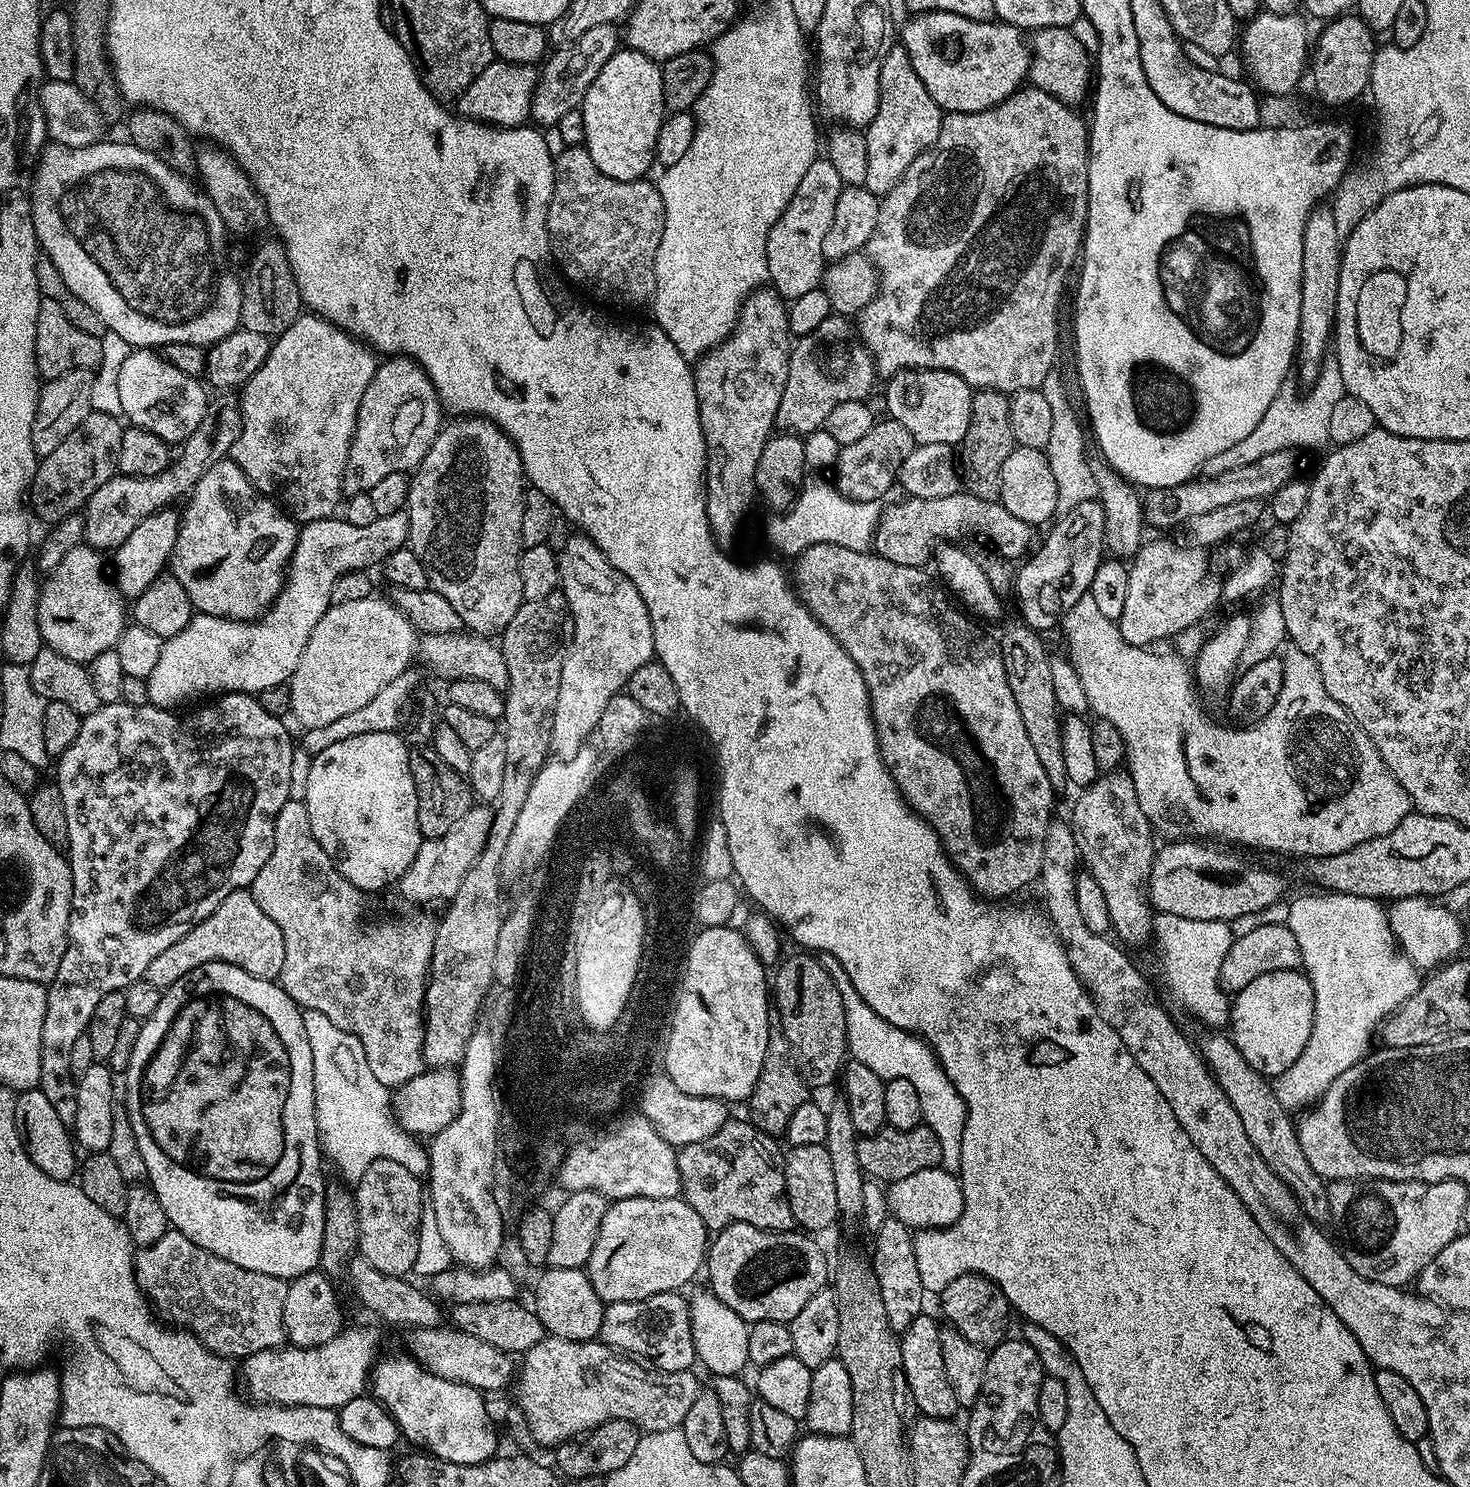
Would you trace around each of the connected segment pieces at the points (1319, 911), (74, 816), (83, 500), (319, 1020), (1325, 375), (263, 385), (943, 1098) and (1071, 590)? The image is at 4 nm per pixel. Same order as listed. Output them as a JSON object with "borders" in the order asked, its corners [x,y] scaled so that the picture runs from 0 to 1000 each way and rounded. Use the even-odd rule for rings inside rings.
{"borders":[[[[899,599],[895,602],[898,603],[883,603],[877,609],[875,617],[876,625],[882,627],[885,642],[895,642],[895,651],[898,653],[895,668],[896,683],[894,685],[891,701],[888,701],[888,706],[883,709],[883,714],[880,714],[880,717],[876,718],[867,726],[869,741],[872,741],[872,744],[877,746],[881,745],[887,746],[895,743],[898,737],[902,736],[907,725],[910,725],[910,722],[916,722],[918,717],[928,712],[932,707],[931,701],[935,699],[939,689],[946,681],[950,681],[951,677],[956,674],[956,671],[962,669],[967,661],[967,656],[963,649],[961,648],[958,642],[953,640],[951,637],[950,631],[946,625],[944,613],[939,612],[939,606],[912,600]],[[893,621],[901,621],[901,632],[893,629]]],[[[153,465],[136,475],[139,475],[139,476],[136,476],[134,479],[127,479],[126,482],[122,484],[122,483],[120,482],[120,479],[118,478],[118,477],[105,476],[105,475],[101,473],[97,473],[97,475],[88,475],[84,472],[69,473],[67,477],[64,477],[64,480],[61,480],[55,484],[53,496],[50,496],[50,499],[48,501],[48,504],[45,504],[39,509],[39,514],[41,514],[38,516],[37,526],[42,534],[42,542],[45,542],[45,558],[46,559],[45,575],[46,581],[49,584],[49,614],[48,615],[48,620],[46,621],[46,636],[45,636],[45,642],[42,642],[42,650],[39,650],[39,655],[37,655],[35,661],[32,662],[31,687],[29,687],[29,720],[27,720],[27,732],[29,736],[31,736],[31,738],[34,738],[34,741],[37,744],[39,752],[42,752],[42,755],[47,757],[50,755],[50,749],[53,746],[53,738],[52,738],[52,728],[53,725],[48,720],[48,709],[49,708],[50,701],[53,701],[53,698],[56,698],[59,695],[61,684],[64,683],[64,679],[67,677],[67,674],[69,674],[69,671],[72,671],[72,668],[88,664],[91,660],[96,658],[99,652],[99,650],[102,650],[102,647],[105,647],[105,644],[107,644],[107,642],[110,642],[110,639],[118,636],[118,633],[123,632],[135,620],[137,620],[143,615],[146,615],[146,612],[150,609],[151,604],[159,601],[159,599],[162,599],[163,597],[169,597],[173,593],[176,585],[178,585],[178,582],[181,582],[181,580],[186,572],[186,553],[189,550],[189,545],[192,545],[193,540],[199,535],[199,495],[196,493],[195,488],[193,488],[194,485],[190,482],[184,480],[184,479],[177,473],[176,470],[175,470],[173,467],[167,465]]],[[[61,277],[52,288],[42,295],[39,303],[27,307],[20,329],[20,344],[31,354],[36,354],[46,346],[54,345],[69,324],[80,319],[80,303],[83,303],[85,286],[80,280]]],[[[216,679],[207,681],[207,689],[208,698],[211,698],[211,709],[214,711],[215,761],[220,777],[222,779],[224,777],[227,784],[231,787],[231,793],[244,794],[249,790],[252,781],[260,779],[273,781],[279,790],[290,792],[291,773],[270,756],[267,749],[265,732],[254,725],[252,714],[249,714],[249,706],[244,697],[227,690],[227,687]]],[[[908,241],[901,241],[897,254],[892,256],[890,261],[893,262],[888,265],[887,269],[876,265],[868,266],[867,270],[864,270],[864,276],[859,278],[859,284],[853,286],[851,292],[845,295],[845,297],[841,297],[840,300],[836,300],[835,303],[831,303],[829,305],[826,305],[826,308],[822,309],[818,315],[818,319],[822,321],[831,320],[835,316],[842,316],[859,308],[859,305],[867,305],[869,303],[876,301],[885,303],[884,301],[898,301],[900,299],[903,299],[907,273],[910,273],[910,270],[913,270],[916,265],[913,257],[913,249]]],[[[205,211],[195,223],[184,229],[182,240],[176,249],[165,258],[163,262],[162,268],[163,270],[163,278],[165,278],[165,292],[162,297],[159,297],[156,308],[167,319],[167,321],[179,334],[182,334],[190,340],[202,351],[210,350],[222,350],[227,346],[226,344],[232,341],[233,329],[234,327],[234,317],[235,316],[235,308],[238,305],[238,297],[242,289],[244,281],[244,273],[246,273],[246,265],[249,265],[249,260],[252,260],[252,254],[254,254],[257,239],[254,235],[251,234],[247,229],[237,223],[233,223],[229,218],[225,218],[224,215],[220,215],[214,211]]],[[[572,656],[569,662],[576,682],[576,709],[582,715],[595,720],[595,722],[597,722],[597,725],[600,727],[616,725],[616,728],[622,730],[622,733],[624,733],[624,739],[627,741],[629,756],[633,760],[635,760],[638,765],[638,771],[641,771],[641,785],[646,787],[652,786],[654,785],[654,760],[659,747],[649,728],[646,728],[646,725],[642,721],[642,718],[637,712],[637,708],[632,702],[629,701],[625,696],[614,694],[611,690],[603,687],[603,685],[595,682],[595,679],[589,677],[586,668],[581,666],[581,660],[578,660],[577,656]]],[[[748,336],[732,338],[723,344],[714,354],[715,356],[710,366],[704,369],[704,371],[692,383],[691,385],[690,401],[691,401],[693,403],[695,416],[699,422],[707,425],[712,425],[712,423],[716,422],[718,418],[719,420],[720,416],[723,415],[735,401],[741,399],[744,386],[746,385],[747,381],[750,379],[752,373],[752,344],[750,343]]]]}

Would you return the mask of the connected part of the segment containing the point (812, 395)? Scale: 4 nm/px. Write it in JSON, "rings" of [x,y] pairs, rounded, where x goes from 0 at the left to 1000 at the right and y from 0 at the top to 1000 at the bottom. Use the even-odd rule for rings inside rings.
{"rings":[[[565,212],[562,217],[559,217],[559,219],[556,219],[556,222],[551,222],[551,225],[544,227],[539,232],[539,239],[536,242],[535,252],[535,262],[532,262],[532,270],[529,273],[528,285],[533,290],[540,291],[545,295],[551,291],[559,290],[563,286],[565,276],[573,273],[573,270],[590,270],[596,255],[597,255],[596,243],[593,241],[593,236],[588,231],[583,219],[578,213]]]}

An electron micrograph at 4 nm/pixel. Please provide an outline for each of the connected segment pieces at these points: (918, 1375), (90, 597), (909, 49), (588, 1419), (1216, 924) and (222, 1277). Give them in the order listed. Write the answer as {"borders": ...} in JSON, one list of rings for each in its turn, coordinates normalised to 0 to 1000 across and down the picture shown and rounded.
{"borders":[[[[627,884],[616,892],[616,894],[612,896],[611,903],[614,908],[614,921],[618,930],[618,939],[623,944],[624,950],[626,952],[632,952],[633,954],[641,954],[641,955],[650,953],[652,949],[652,945],[649,940],[649,935],[646,935],[646,929],[644,929],[644,919],[641,919],[641,900],[639,899],[640,888],[632,884]]],[[[55,365],[44,375],[39,382],[32,385],[26,403],[26,421],[29,424],[31,434],[42,440],[46,444],[59,445],[67,443],[72,437],[78,436],[86,422],[86,403],[82,401],[78,392],[71,385],[71,377],[67,371],[61,366]]],[[[624,8],[618,13],[620,13],[616,15],[615,20],[613,22],[612,20],[612,29],[615,32],[616,36],[619,39],[619,44],[622,44],[622,50],[624,50],[624,52],[627,52],[627,58],[630,58],[633,66],[635,66],[635,69],[639,73],[640,76],[673,74],[682,69],[684,66],[687,66],[690,63],[693,62],[695,57],[699,54],[699,46],[702,43],[702,34],[697,22],[695,20],[686,16],[681,16],[678,13],[671,13],[671,15],[663,15],[660,12],[654,12],[652,9],[646,9],[646,8]]],[[[371,898],[370,901],[361,907],[356,915],[356,918],[354,920],[353,918],[352,925],[350,928],[350,944],[357,952],[359,965],[363,966],[367,971],[376,971],[375,972],[386,971],[416,955],[425,955],[438,963],[450,963],[463,960],[467,950],[469,949],[469,945],[478,935],[478,931],[473,929],[473,922],[452,923],[449,927],[452,928],[446,928],[441,925],[440,919],[419,907],[409,904],[407,900],[386,901]]],[[[793,613],[785,619],[785,636],[789,640],[793,663],[812,685],[820,686],[824,693],[833,693],[837,689],[837,670],[830,663],[830,653],[839,631],[838,623],[835,619],[801,617],[801,615]]],[[[119,827],[110,830],[107,835],[95,839],[91,845],[91,855],[94,865],[101,872],[103,879],[112,888],[117,888],[114,889],[131,896],[148,912],[167,913],[178,908],[190,907],[194,903],[192,881],[195,876],[196,861],[192,859],[176,857],[173,854],[165,854],[165,851],[159,851],[159,849],[154,849],[154,846],[148,846],[148,843],[137,841],[137,838],[132,838],[127,830]]]]}

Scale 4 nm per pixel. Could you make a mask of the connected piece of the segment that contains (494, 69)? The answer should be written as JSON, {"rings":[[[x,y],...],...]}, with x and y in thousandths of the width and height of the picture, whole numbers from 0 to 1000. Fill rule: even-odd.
{"rings":[[[335,40],[331,47],[328,47],[328,50],[325,50],[325,52],[322,52],[322,55],[320,55],[320,58],[317,58],[317,61],[312,65],[312,77],[338,86],[354,85],[362,77],[362,64],[365,50],[363,44]]]}

